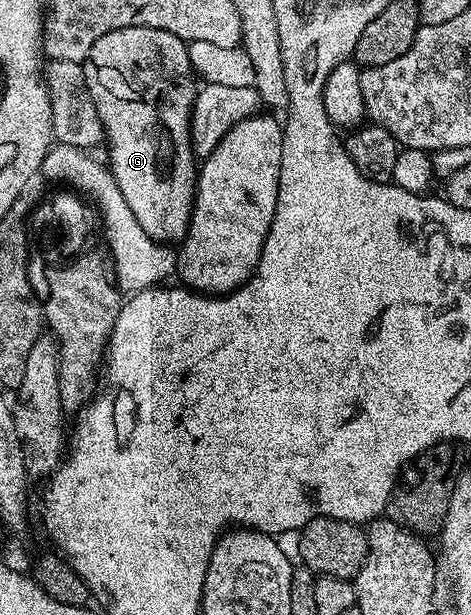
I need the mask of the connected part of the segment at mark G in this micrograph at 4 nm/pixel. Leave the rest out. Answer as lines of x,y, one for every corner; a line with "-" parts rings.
129,26
128,28
116,28
116,32
108,32
108,36
100,36
96,44
92,44
92,52
86,57
82,67
88,92
96,104
96,112
102,121
102,132
105,145
110,145
110,159
108,165
112,176
116,180
117,187
120,188
121,195
128,203
128,208
132,208
132,216
136,216
140,228
148,236
152,236
157,242
163,244
178,244
186,237
186,229
190,223
190,213
194,211
194,188
196,185
196,155
193,149
187,148
190,140
190,110
194,107
194,95
196,93
196,75
190,68
190,51
187,43
181,42
172,32
164,32
160,28
140,28
139,26

